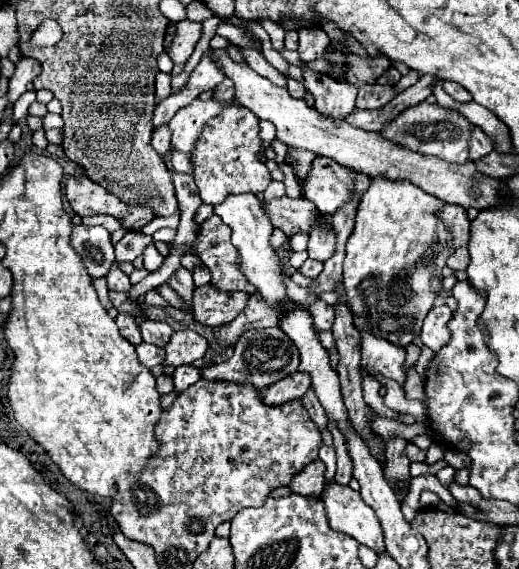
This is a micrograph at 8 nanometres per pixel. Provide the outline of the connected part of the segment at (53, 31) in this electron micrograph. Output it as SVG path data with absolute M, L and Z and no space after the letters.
M44 20L32 36L24 42L26 48L44 48L44 46L56 46L62 40L62 28L58 26L56 20Z

